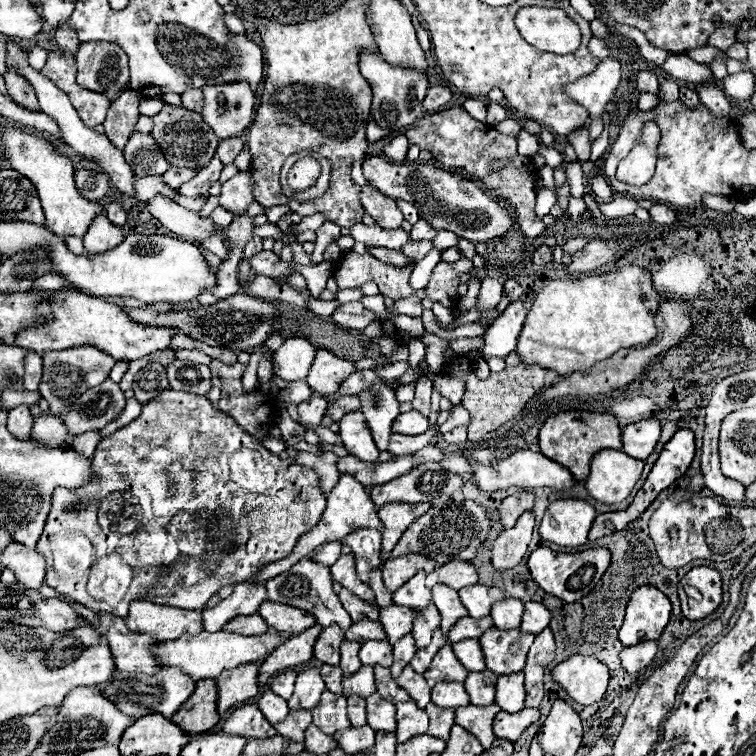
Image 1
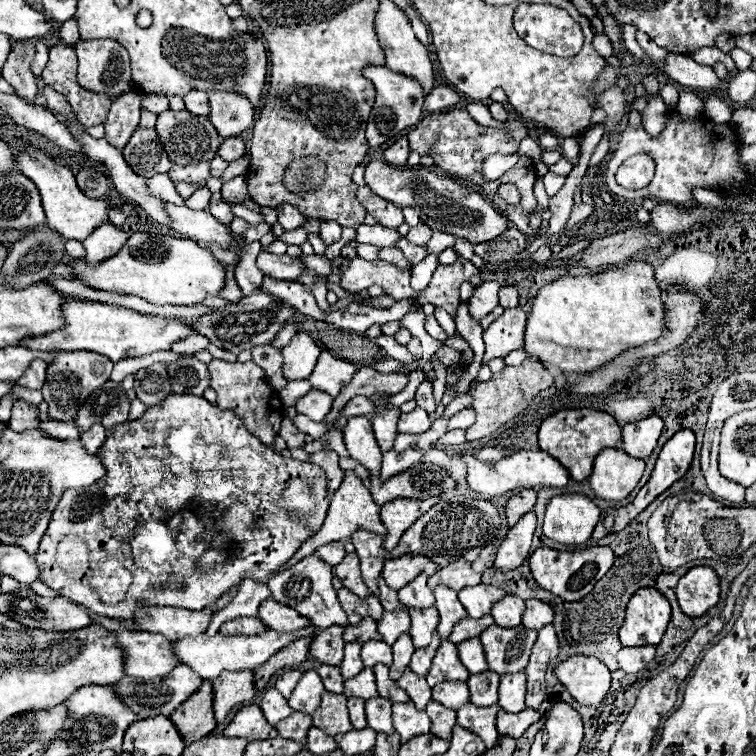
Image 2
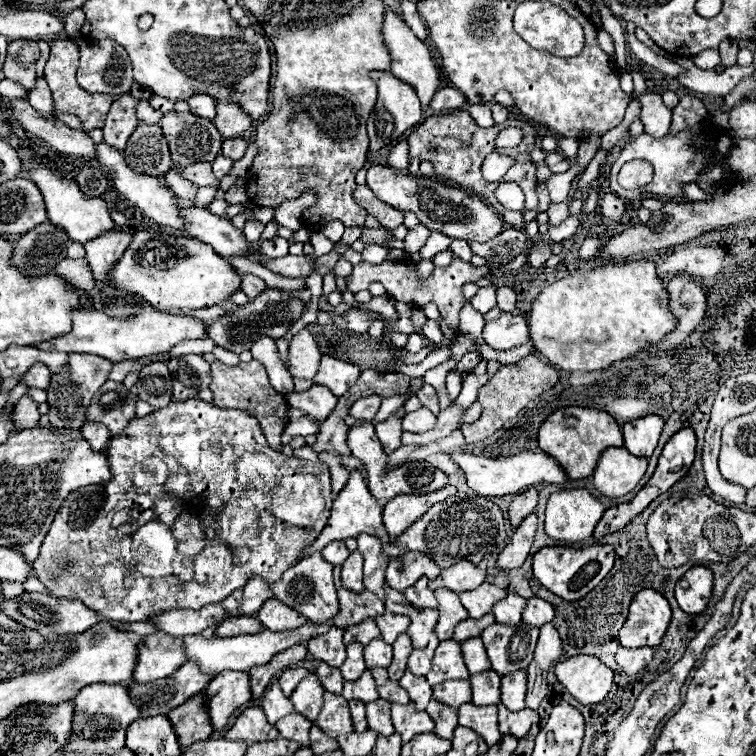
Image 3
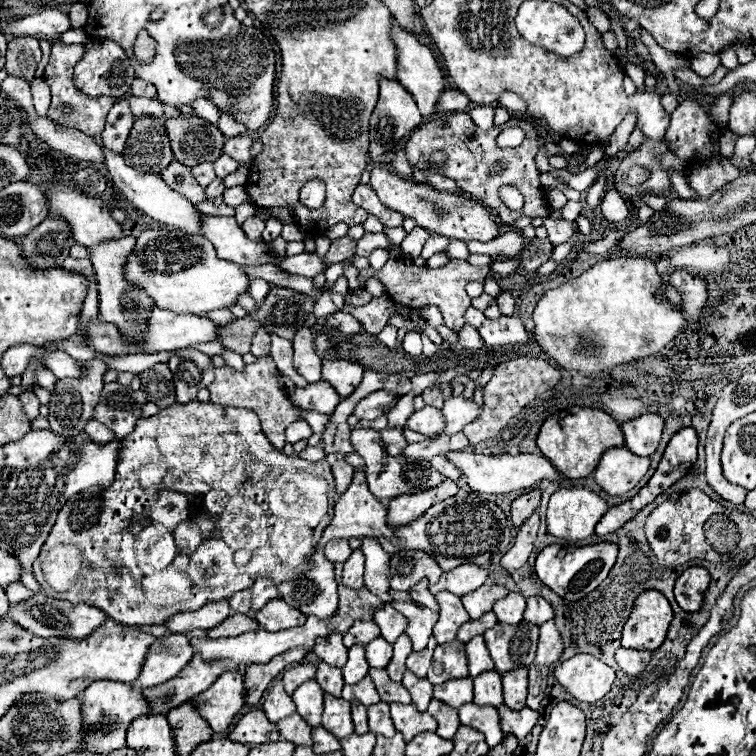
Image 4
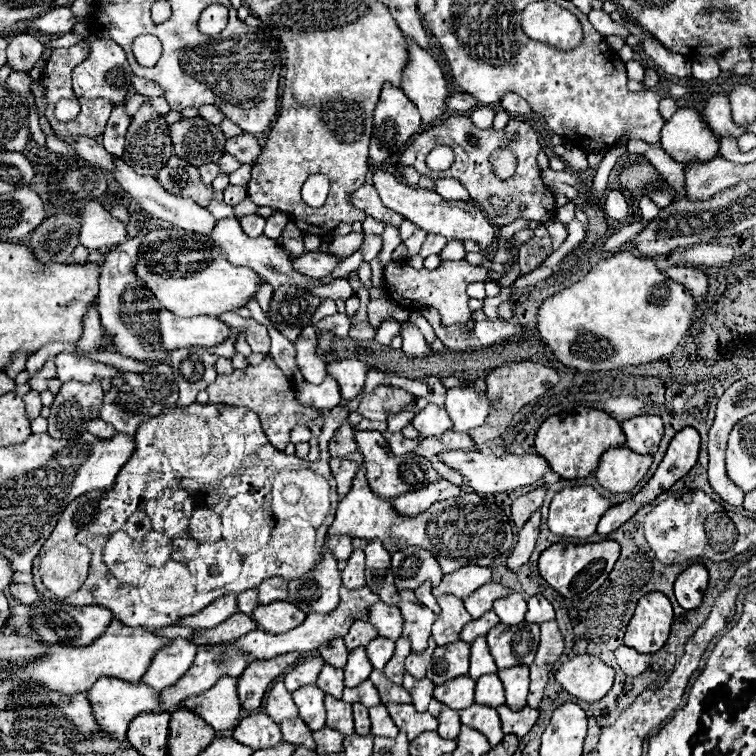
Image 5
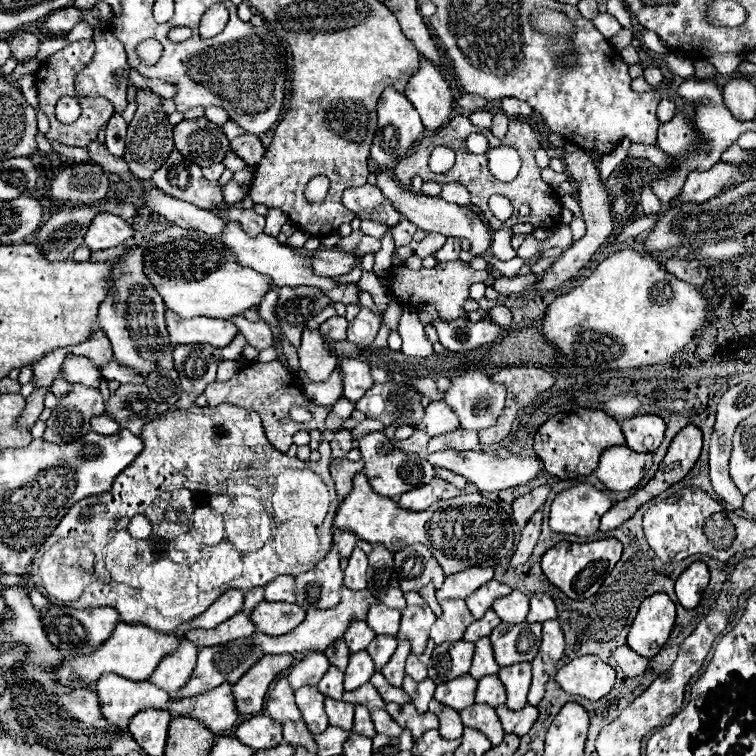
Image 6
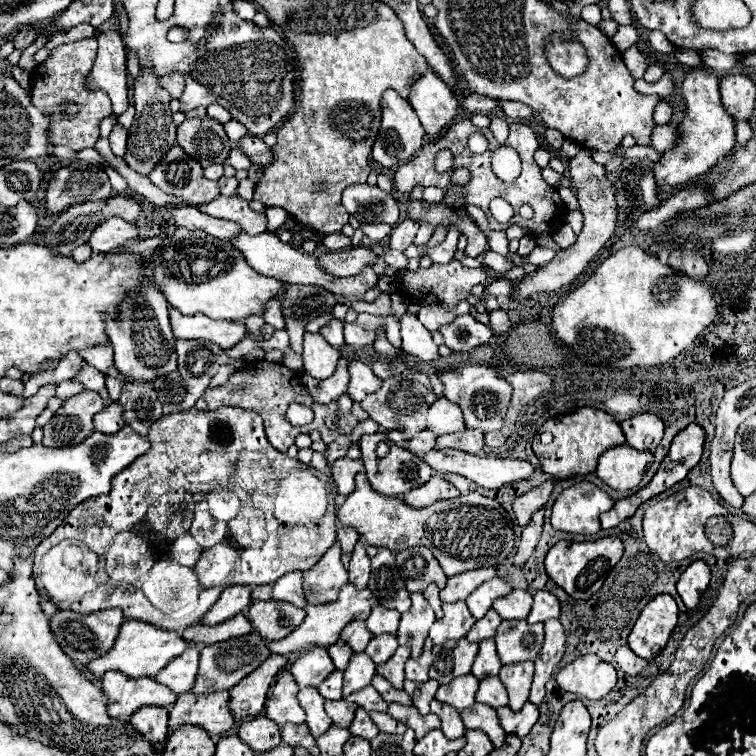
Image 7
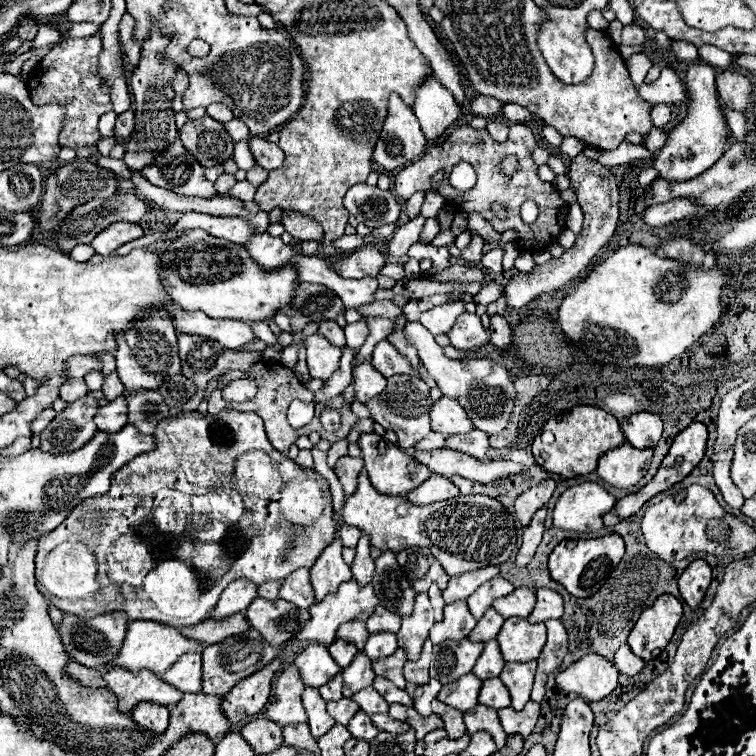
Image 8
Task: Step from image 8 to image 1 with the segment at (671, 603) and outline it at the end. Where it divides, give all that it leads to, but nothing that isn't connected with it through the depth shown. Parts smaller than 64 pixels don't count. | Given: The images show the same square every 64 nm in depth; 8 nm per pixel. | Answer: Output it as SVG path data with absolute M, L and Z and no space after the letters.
M652 586L636 588L626 606L626 618L620 628L620 642L636 646L640 642L658 640L670 620L670 600Z

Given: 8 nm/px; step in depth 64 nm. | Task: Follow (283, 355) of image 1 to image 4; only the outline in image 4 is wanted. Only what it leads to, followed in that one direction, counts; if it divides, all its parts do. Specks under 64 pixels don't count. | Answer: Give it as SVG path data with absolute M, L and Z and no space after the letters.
M302 328L294 336L294 368L310 384L322 380L322 360L314 352L314 334L310 328Z

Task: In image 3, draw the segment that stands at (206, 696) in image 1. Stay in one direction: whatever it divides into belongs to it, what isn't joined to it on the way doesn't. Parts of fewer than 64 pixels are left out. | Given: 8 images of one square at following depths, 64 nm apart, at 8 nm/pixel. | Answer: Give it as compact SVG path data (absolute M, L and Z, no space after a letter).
M198 694L196 698L190 698L184 702L184 706L178 706L176 710L168 712L168 720L174 726L174 732L178 736L180 748L186 750L194 742L208 740L214 732L210 726L210 718L204 710L204 696Z

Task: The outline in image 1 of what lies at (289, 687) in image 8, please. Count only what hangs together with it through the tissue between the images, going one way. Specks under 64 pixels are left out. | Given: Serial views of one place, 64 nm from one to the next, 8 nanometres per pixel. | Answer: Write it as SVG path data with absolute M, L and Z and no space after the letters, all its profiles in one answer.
M270 690L264 692L264 696L258 700L258 708L262 710L262 714L268 718L270 724L282 722L288 716L288 704L284 698L280 698L278 694L272 694Z

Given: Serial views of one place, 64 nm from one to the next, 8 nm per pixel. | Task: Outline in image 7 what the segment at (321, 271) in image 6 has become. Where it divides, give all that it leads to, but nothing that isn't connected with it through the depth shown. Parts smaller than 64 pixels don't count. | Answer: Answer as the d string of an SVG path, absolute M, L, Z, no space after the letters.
M368 248L326 252L326 254L318 256L322 270L326 270L328 274L338 276L338 278L358 276L366 266L374 266L376 258L378 258L378 254Z

